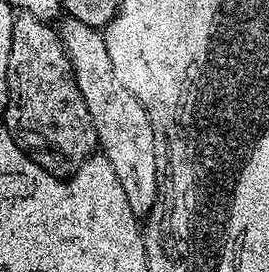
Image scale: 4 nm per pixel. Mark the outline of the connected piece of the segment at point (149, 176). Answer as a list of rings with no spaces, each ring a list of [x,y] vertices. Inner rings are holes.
[[[65,17],[59,23],[58,33],[72,65],[78,92],[82,92],[82,100],[86,100],[99,149],[104,158],[110,160],[110,168],[114,168],[114,176],[118,176],[126,200],[130,200],[130,208],[137,216],[147,216],[156,203],[158,164],[154,152],[154,128],[150,128],[146,108],[142,108],[140,101],[125,88],[122,80],[118,80],[118,72],[114,72],[114,64],[110,64],[110,52],[106,52],[103,33],[97,27]]]

